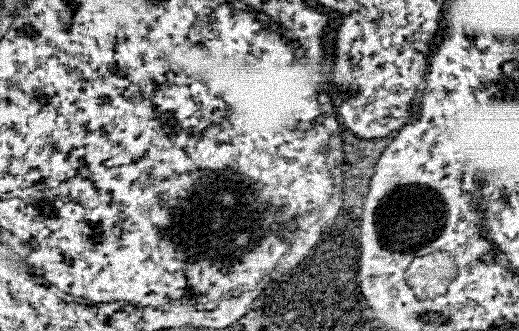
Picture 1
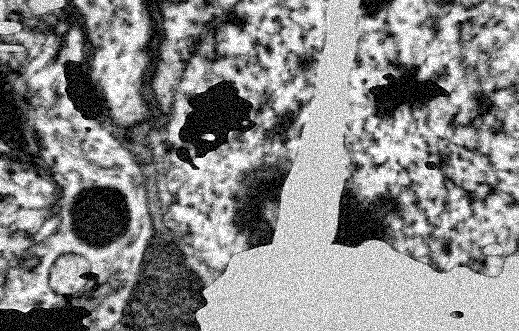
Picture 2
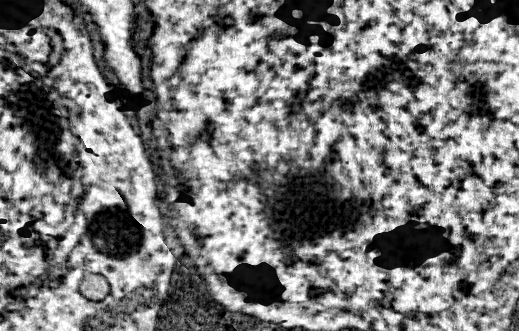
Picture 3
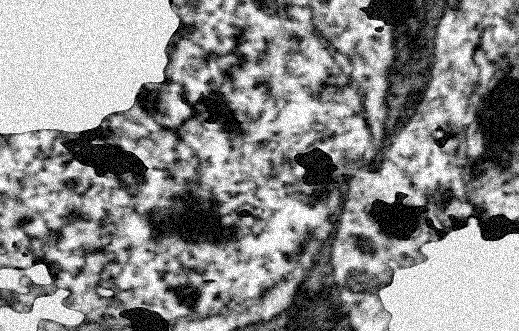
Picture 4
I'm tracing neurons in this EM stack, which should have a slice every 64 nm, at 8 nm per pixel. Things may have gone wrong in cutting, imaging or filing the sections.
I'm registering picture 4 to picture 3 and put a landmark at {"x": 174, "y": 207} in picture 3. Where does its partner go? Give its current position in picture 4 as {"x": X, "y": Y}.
{"x": 329, "y": 213}

